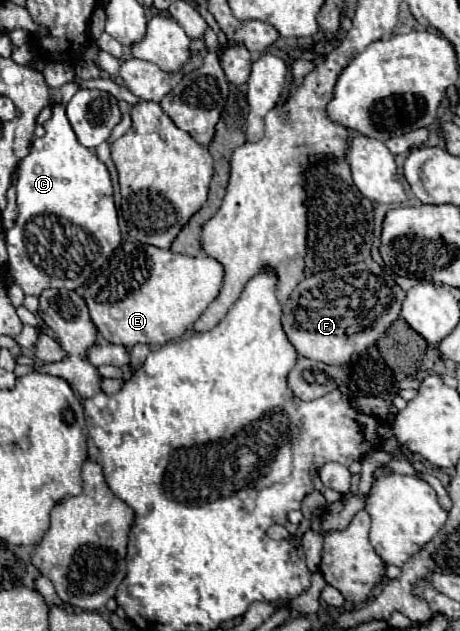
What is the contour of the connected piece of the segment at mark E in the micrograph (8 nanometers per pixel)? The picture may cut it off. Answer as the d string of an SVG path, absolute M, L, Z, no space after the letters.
M126 241L114 251L108 267L84 289L84 299L92 323L106 341L124 347L136 343L164 345L182 337L218 297L222 277L222 265L208 255L184 257L138 241Z

